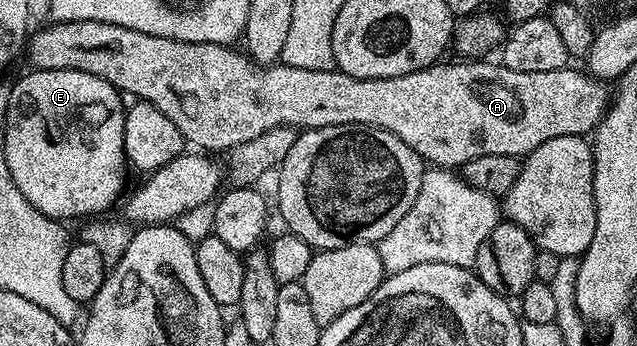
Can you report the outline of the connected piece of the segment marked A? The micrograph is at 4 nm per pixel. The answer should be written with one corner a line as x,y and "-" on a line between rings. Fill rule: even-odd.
60,21
50,23
47,29
42,29
39,33
34,31
29,34
29,49
31,66
34,69
47,69
48,71
88,71
88,75
96,75
100,79
112,83
112,87
118,90
119,93
123,95
129,95
131,93
131,98
146,101
150,105
156,106
160,111
164,111
164,115
168,115
168,119
172,119
172,123
176,123
176,127
180,131
182,138
198,151
214,151
210,149
231,151
236,147
240,147
241,144
248,143
249,140
256,139
264,134
264,132
272,130
272,127
280,127
281,125
290,125
297,131
319,129
320,127
336,127
337,125
367,125
373,129
383,129
392,135
396,135
396,139
408,143
408,147
412,147
412,151
416,151
416,155
420,155
423,162
429,163
431,166
461,167
480,155
512,155
513,157
522,159
536,147
540,147
540,143
548,143
548,139
560,139
560,135
581,137
583,135
593,134
608,108
608,93
606,97
607,86
603,82
597,81
595,77
590,76
589,73
583,71
581,68
578,68
578,70
573,69
573,67
557,69
556,71
512,71
507,65
503,65
497,60
494,60
494,62
476,61
480,59
462,59
464,61
460,62
459,65
439,63
437,65
430,65
427,69
412,71
408,75
396,75
388,79
356,79
352,75
335,71
334,69
329,69
328,71
308,71
304,67
292,67
291,65
283,65
281,63
260,66
256,62
251,61
245,52
239,51
237,53
237,48
228,45
177,41
176,39
168,39
167,37
148,35
144,31
132,31
128,27
120,27
116,23
100,23
99,21

